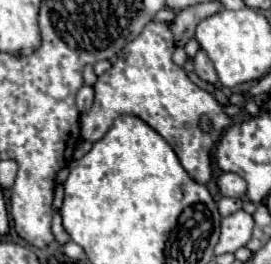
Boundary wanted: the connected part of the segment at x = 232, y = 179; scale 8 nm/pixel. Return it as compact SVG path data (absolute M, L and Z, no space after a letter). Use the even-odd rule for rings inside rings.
M221 173L217 177L217 187L219 187L221 195L225 195L225 197L239 197L239 199L243 199L247 183L235 173Z

